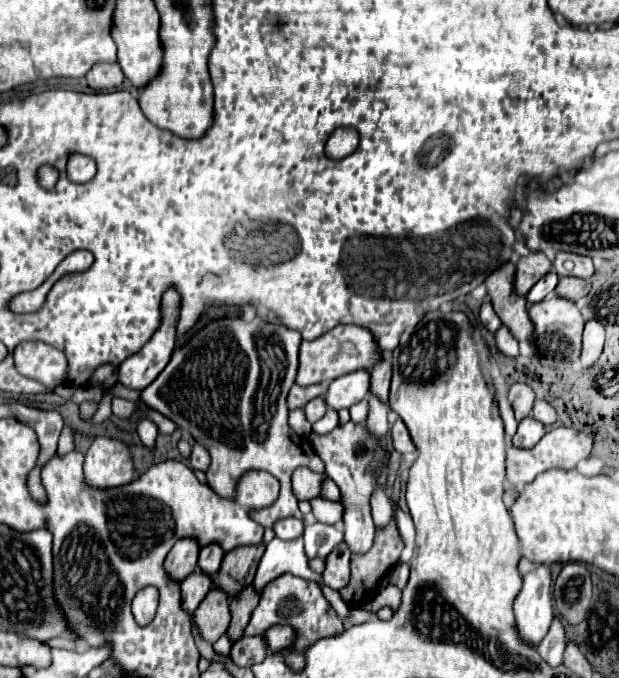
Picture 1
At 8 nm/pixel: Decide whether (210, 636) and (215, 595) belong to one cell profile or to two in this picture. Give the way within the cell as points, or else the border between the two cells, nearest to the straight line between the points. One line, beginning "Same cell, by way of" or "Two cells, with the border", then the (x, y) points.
Same cell, by way of (209, 634)

